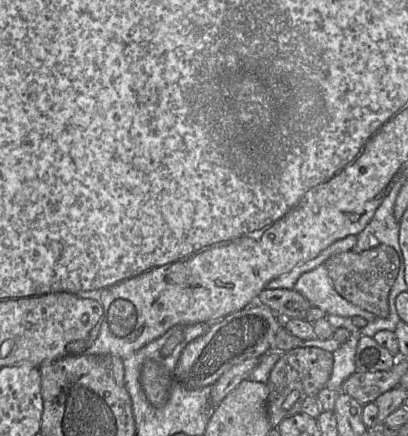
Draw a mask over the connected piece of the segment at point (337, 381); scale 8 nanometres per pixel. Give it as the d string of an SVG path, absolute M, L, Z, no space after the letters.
M359 331L350 332L347 340L334 351L333 369L326 387L331 390L339 390L343 382L356 372L355 355L357 344L361 337Z

